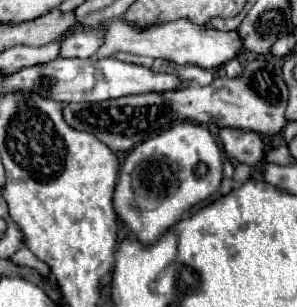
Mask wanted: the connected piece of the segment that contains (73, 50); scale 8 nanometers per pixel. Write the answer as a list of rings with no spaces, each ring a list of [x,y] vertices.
[[[97,27],[93,31],[87,33],[73,33],[69,35],[59,49],[59,57],[93,57],[99,49],[99,45],[103,43],[103,29]]]

